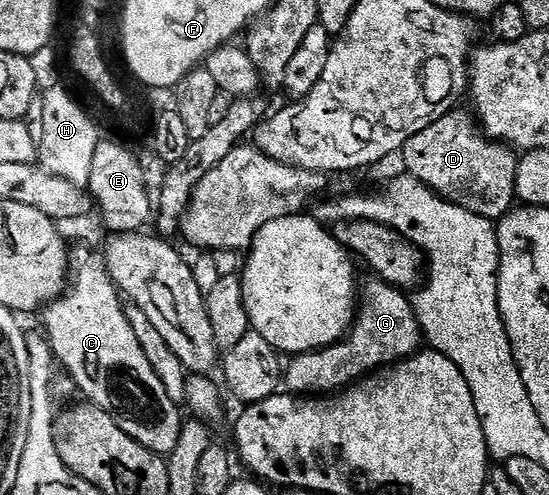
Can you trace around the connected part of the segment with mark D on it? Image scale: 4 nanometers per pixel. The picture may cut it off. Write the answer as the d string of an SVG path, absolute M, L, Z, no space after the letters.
M447 112L420 130L420 134L408 138L400 159L406 163L405 171L409 175L427 184L443 200L451 200L464 210L472 210L472 214L497 222L515 207L520 156L509 144L491 140L476 123L475 117L467 112Z

